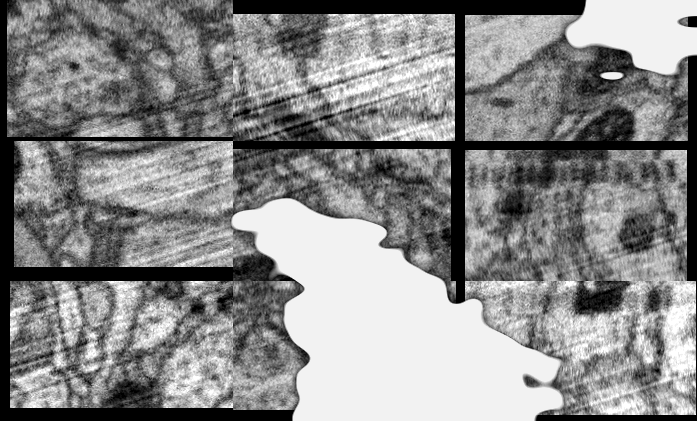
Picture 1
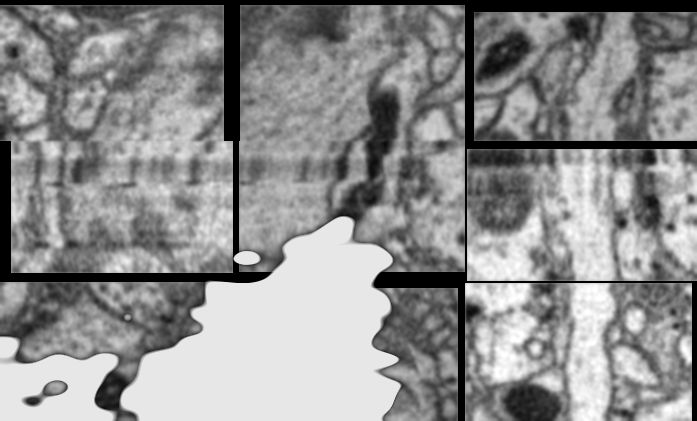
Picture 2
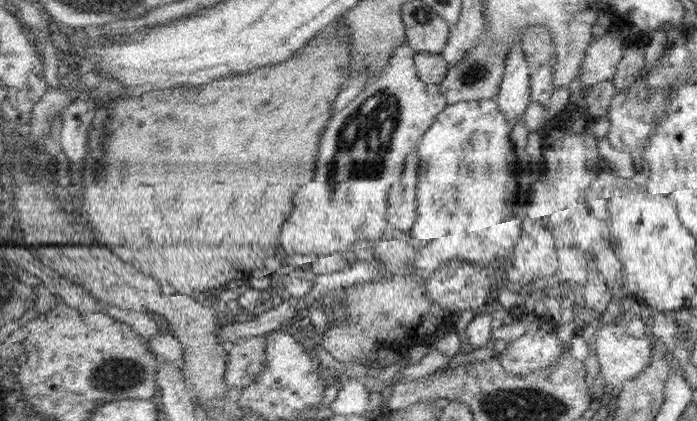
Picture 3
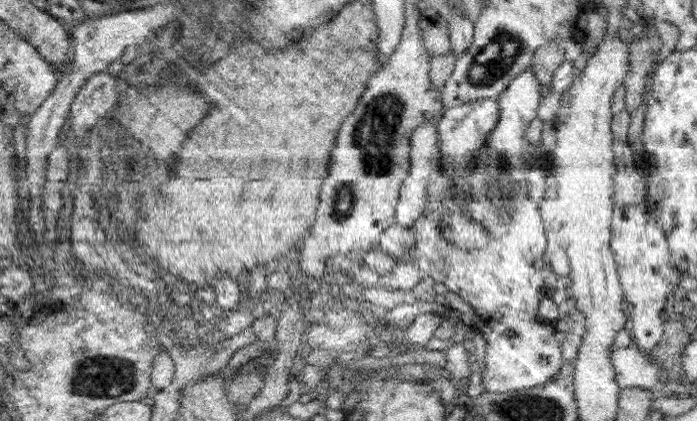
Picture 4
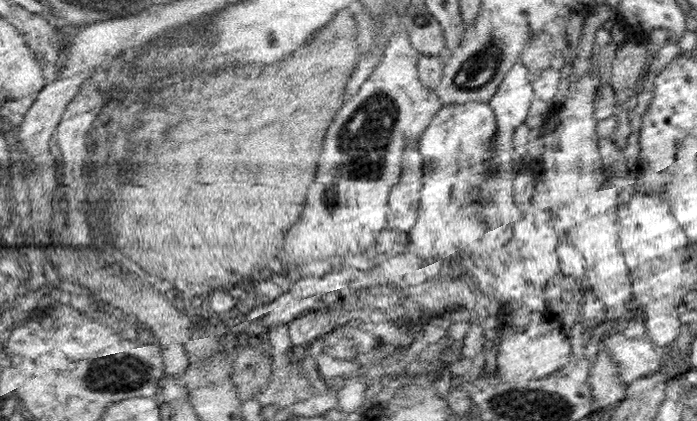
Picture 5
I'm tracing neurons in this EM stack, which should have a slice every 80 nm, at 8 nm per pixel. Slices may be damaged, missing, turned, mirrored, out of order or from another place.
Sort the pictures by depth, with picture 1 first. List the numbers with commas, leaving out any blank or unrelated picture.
1, 3, 5, 4, 2

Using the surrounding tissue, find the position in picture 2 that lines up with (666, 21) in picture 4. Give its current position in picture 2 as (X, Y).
(672, 20)

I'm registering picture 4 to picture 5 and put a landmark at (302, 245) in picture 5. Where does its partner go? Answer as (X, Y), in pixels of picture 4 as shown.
(313, 241)

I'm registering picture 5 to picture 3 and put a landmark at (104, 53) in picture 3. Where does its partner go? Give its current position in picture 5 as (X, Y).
(104, 55)

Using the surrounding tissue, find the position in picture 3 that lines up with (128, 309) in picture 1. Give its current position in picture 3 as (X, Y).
(572, 44)

